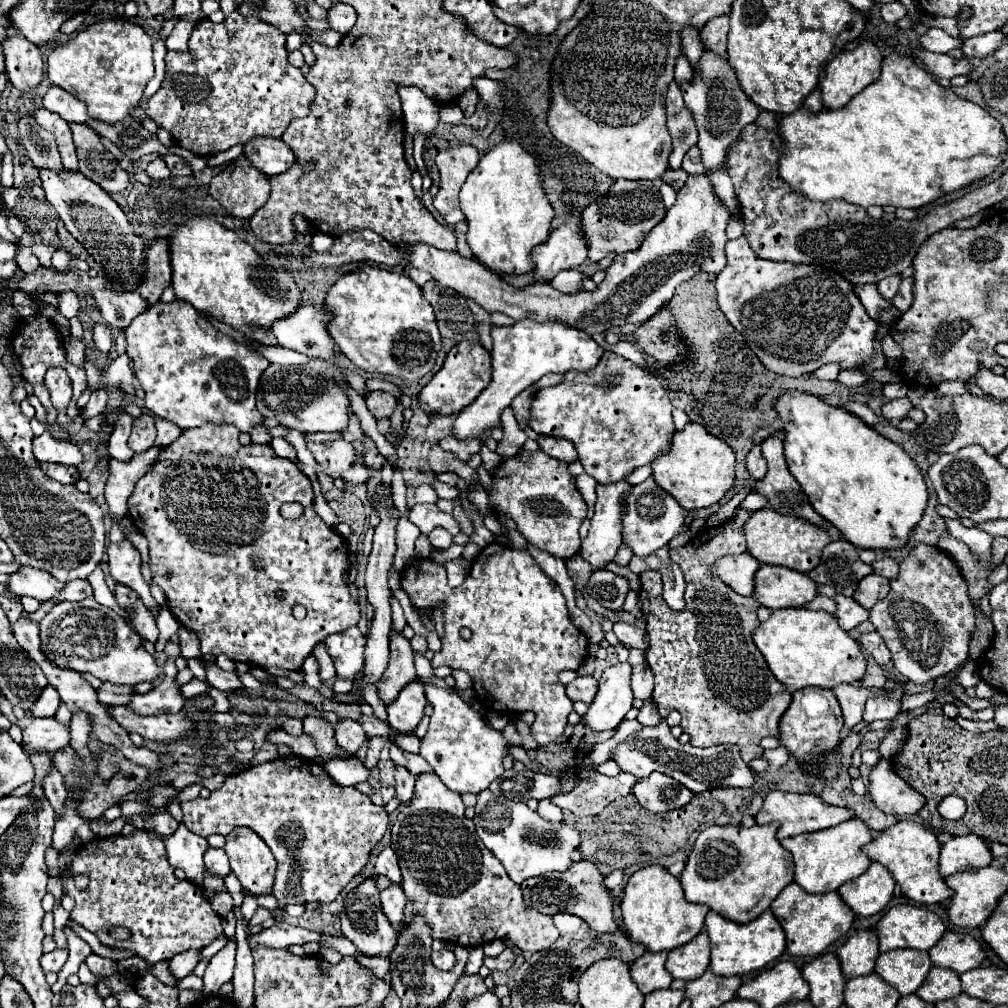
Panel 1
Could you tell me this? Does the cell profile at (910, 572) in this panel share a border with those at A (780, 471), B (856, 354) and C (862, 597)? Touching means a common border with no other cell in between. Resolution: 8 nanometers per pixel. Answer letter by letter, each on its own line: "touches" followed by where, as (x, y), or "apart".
A: apart
B: apart
C: touches (883, 598)

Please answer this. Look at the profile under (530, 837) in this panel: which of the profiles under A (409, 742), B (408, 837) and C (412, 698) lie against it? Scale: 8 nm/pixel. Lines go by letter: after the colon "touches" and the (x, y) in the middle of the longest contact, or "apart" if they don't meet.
A: apart
B: touches (493, 854)
C: apart

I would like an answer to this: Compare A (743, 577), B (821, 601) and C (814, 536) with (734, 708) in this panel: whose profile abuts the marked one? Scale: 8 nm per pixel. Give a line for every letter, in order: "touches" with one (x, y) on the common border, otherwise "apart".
A: touches (723, 580)
B: apart
C: touches (743, 532)

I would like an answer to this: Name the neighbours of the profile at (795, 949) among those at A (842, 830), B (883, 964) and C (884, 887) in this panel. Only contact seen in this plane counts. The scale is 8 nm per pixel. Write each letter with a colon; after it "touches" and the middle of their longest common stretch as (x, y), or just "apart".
A: touches (812, 893)
B: apart
C: touches (846, 903)

